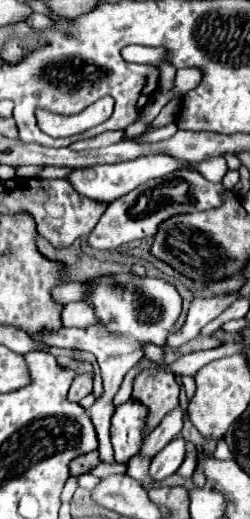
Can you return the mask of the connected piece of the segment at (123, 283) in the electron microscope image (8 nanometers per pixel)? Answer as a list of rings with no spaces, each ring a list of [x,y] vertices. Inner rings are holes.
[[[122,273],[118,277],[104,277],[96,279],[92,285],[92,293],[88,303],[94,307],[96,317],[100,321],[98,327],[88,327],[88,329],[60,329],[58,333],[52,333],[46,337],[36,337],[42,343],[54,345],[54,347],[74,347],[82,351],[90,351],[98,359],[100,367],[100,377],[102,377],[102,395],[94,401],[90,407],[90,417],[92,423],[96,425],[96,435],[98,435],[98,453],[102,463],[116,463],[114,461],[114,451],[110,443],[110,417],[112,417],[112,399],[120,389],[120,383],[124,375],[144,357],[142,345],[152,341],[158,347],[166,343],[168,333],[174,329],[174,321],[178,319],[182,311],[182,299],[178,291],[154,277],[132,277],[130,273]]]

